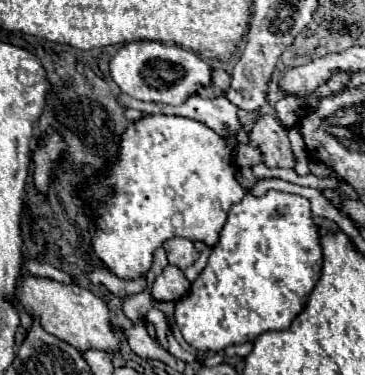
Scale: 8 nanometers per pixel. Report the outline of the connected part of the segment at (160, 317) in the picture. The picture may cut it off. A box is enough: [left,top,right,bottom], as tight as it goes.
[146,302,168,350]

